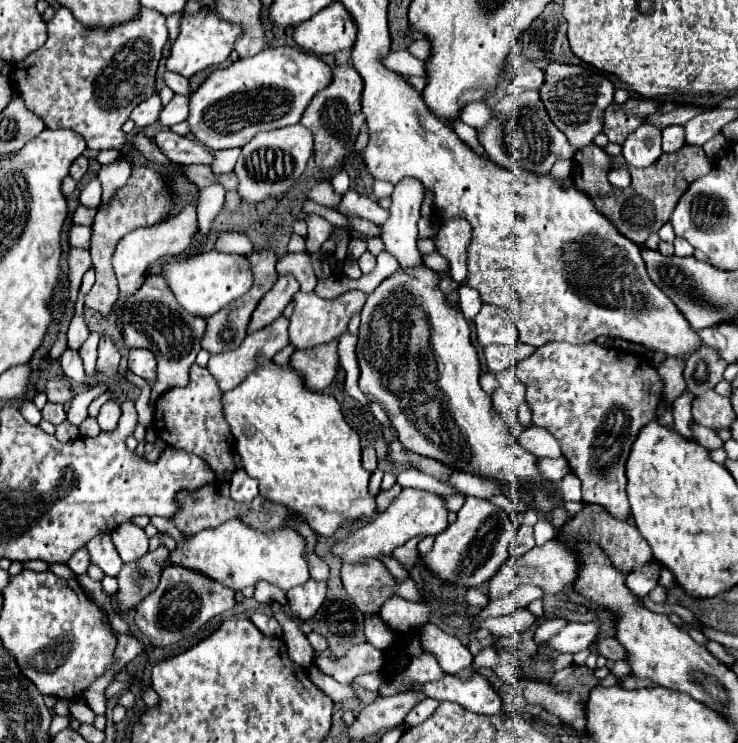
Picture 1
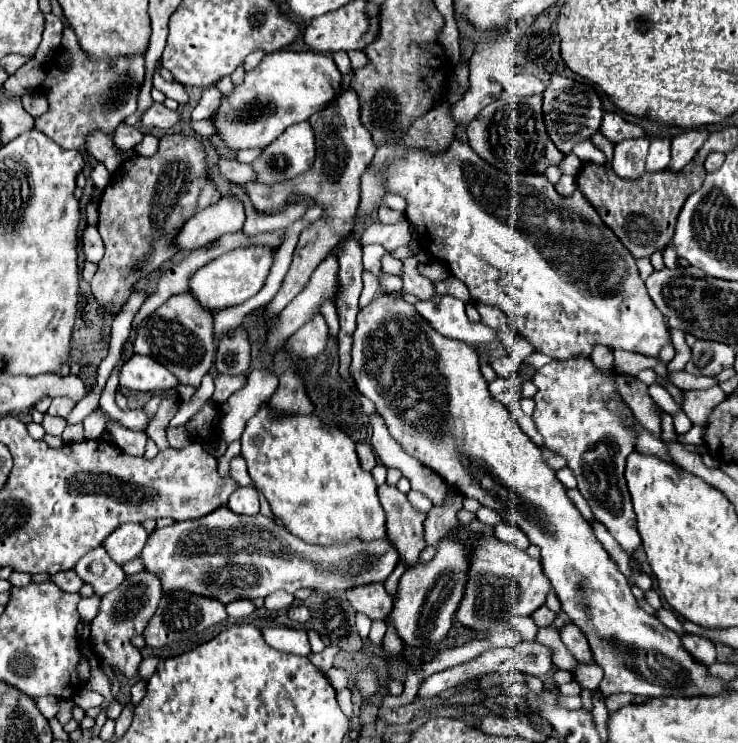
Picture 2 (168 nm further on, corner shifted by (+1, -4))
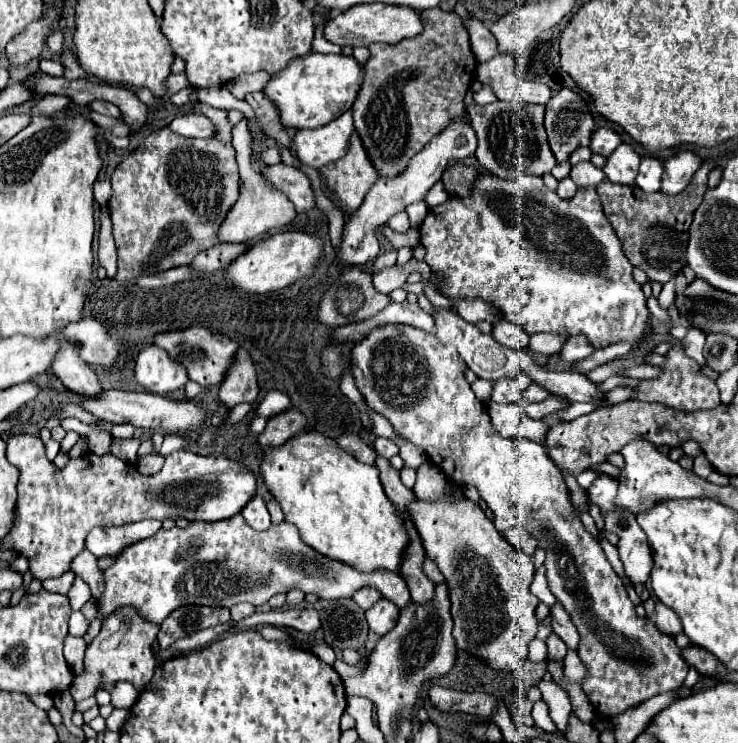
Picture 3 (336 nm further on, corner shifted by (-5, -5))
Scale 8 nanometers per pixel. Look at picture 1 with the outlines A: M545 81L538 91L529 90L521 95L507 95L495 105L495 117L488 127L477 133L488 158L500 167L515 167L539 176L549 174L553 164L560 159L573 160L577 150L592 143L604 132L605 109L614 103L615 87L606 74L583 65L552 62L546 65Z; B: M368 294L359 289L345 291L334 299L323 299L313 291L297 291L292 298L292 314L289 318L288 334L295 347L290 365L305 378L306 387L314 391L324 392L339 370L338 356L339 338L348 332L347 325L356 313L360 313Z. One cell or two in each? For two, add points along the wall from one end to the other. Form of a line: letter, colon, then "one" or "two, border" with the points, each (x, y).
A: two, border (538, 91), (540, 100), (550, 120), (566, 136), (568, 141), (578, 149)
B: two, border (337, 338), (309, 348), (295, 350)

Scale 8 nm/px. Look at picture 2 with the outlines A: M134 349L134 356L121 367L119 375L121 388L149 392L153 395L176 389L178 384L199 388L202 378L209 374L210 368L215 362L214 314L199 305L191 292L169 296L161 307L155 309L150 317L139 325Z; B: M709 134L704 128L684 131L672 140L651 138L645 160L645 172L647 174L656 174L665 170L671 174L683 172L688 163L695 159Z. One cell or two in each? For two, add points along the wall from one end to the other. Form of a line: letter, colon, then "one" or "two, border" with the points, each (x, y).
A: two, border (135, 354), (151, 356), (163, 364), (176, 377), (179, 383)
B: two, border (671, 140), (670, 155), (667, 169)

